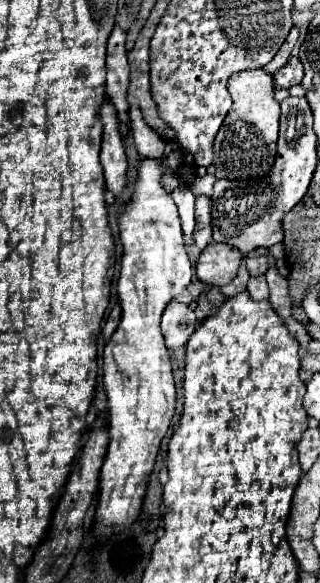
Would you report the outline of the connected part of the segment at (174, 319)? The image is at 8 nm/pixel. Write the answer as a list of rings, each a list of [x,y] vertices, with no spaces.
[[[170,301],[162,315],[162,333],[166,337],[166,347],[170,351],[176,351],[186,345],[190,333],[196,329],[198,319],[194,311],[178,301]]]

